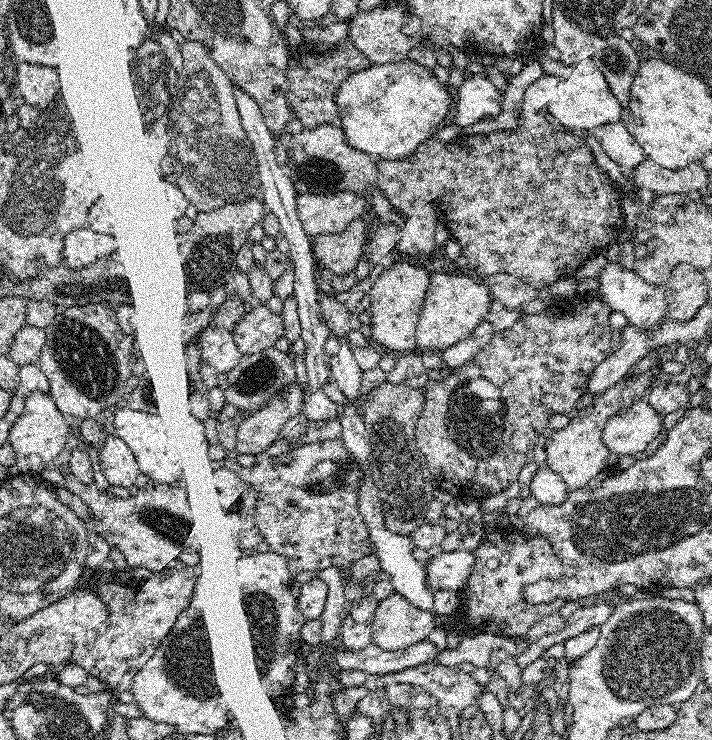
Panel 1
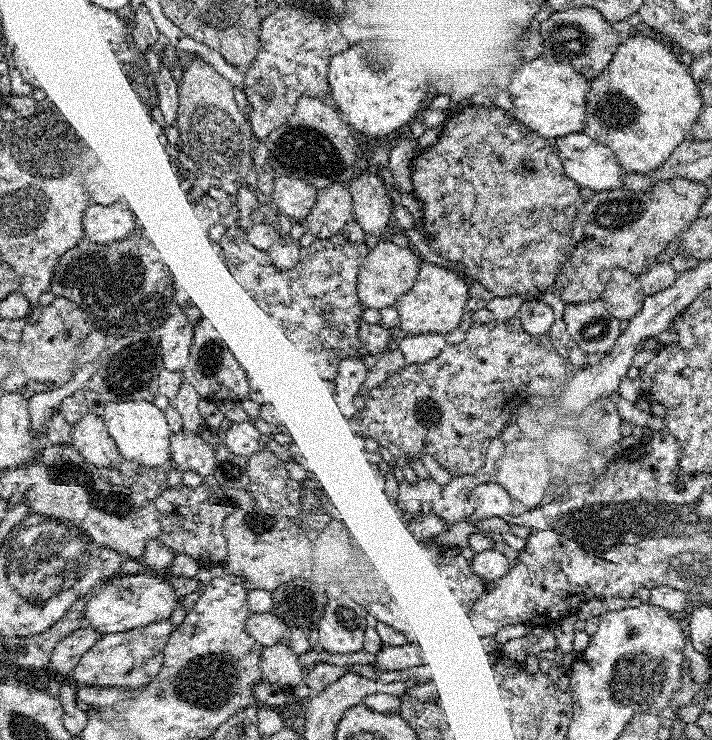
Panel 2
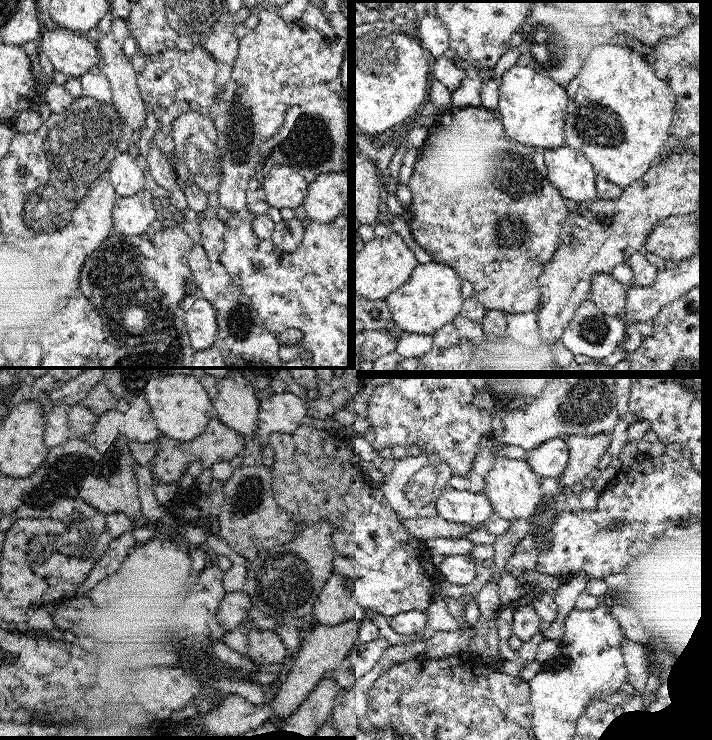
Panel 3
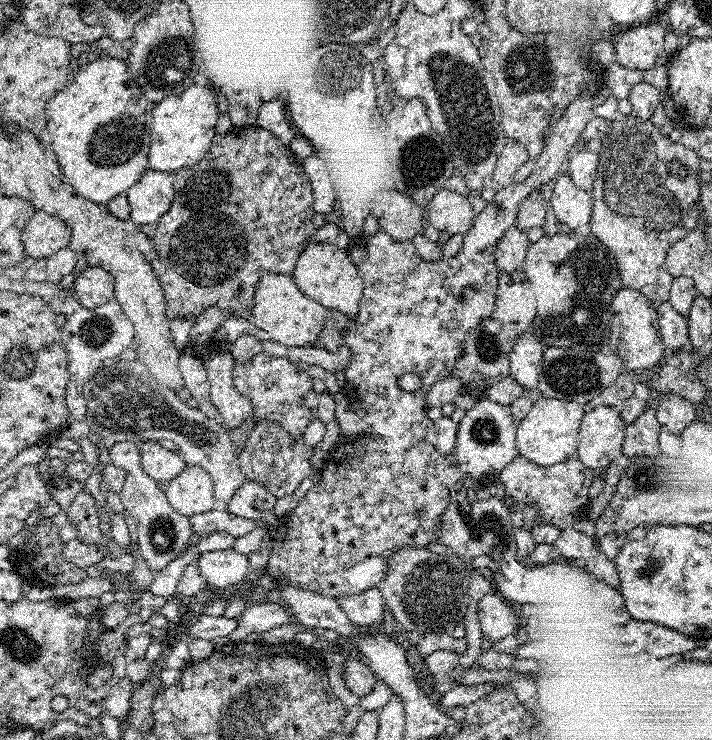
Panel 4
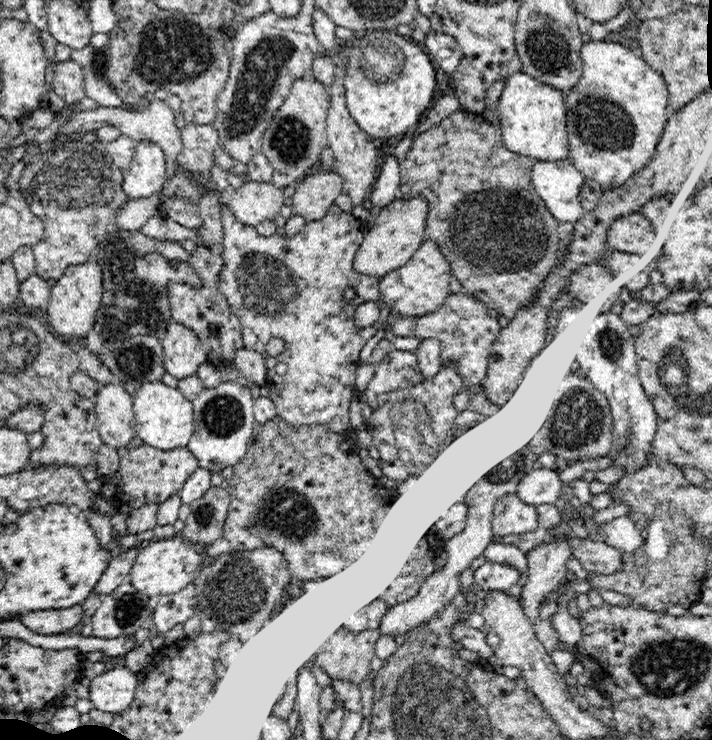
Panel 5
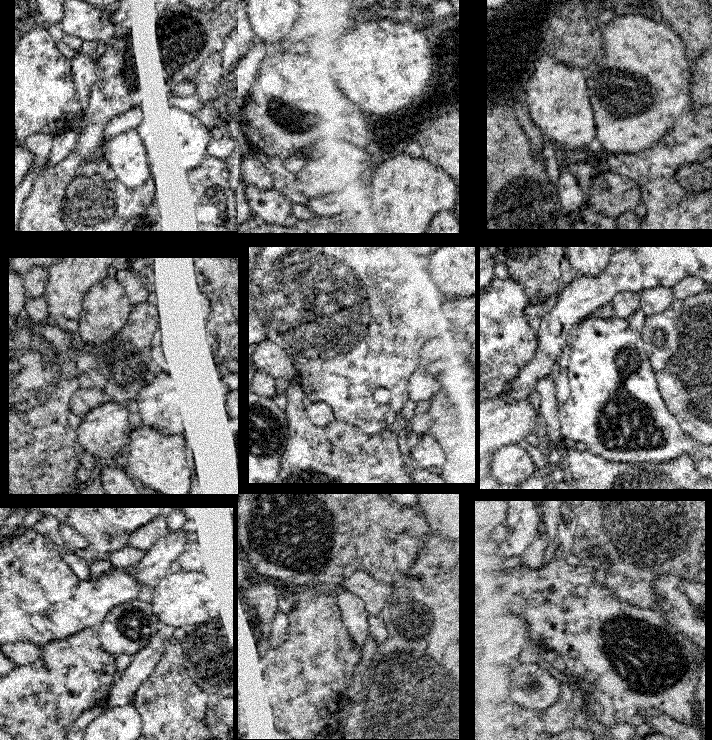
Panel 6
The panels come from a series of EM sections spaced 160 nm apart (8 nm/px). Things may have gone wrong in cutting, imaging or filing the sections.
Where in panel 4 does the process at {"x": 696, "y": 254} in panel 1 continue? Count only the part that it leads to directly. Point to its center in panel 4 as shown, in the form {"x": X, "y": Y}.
{"x": 6, "y": 158}

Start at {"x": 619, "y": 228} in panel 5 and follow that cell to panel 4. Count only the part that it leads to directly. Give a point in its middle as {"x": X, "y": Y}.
{"x": 42, "y": 235}

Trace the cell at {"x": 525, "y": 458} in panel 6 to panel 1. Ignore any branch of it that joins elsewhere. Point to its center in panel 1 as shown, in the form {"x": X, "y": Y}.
{"x": 633, "y": 429}

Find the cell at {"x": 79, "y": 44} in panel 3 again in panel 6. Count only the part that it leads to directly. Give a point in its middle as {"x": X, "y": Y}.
{"x": 80, "y": 19}

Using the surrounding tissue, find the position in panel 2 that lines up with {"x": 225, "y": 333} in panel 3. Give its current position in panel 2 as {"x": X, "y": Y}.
{"x": 191, "y": 358}

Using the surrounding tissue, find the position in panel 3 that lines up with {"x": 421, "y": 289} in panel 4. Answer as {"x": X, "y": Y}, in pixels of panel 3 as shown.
{"x": 299, "y": 263}

